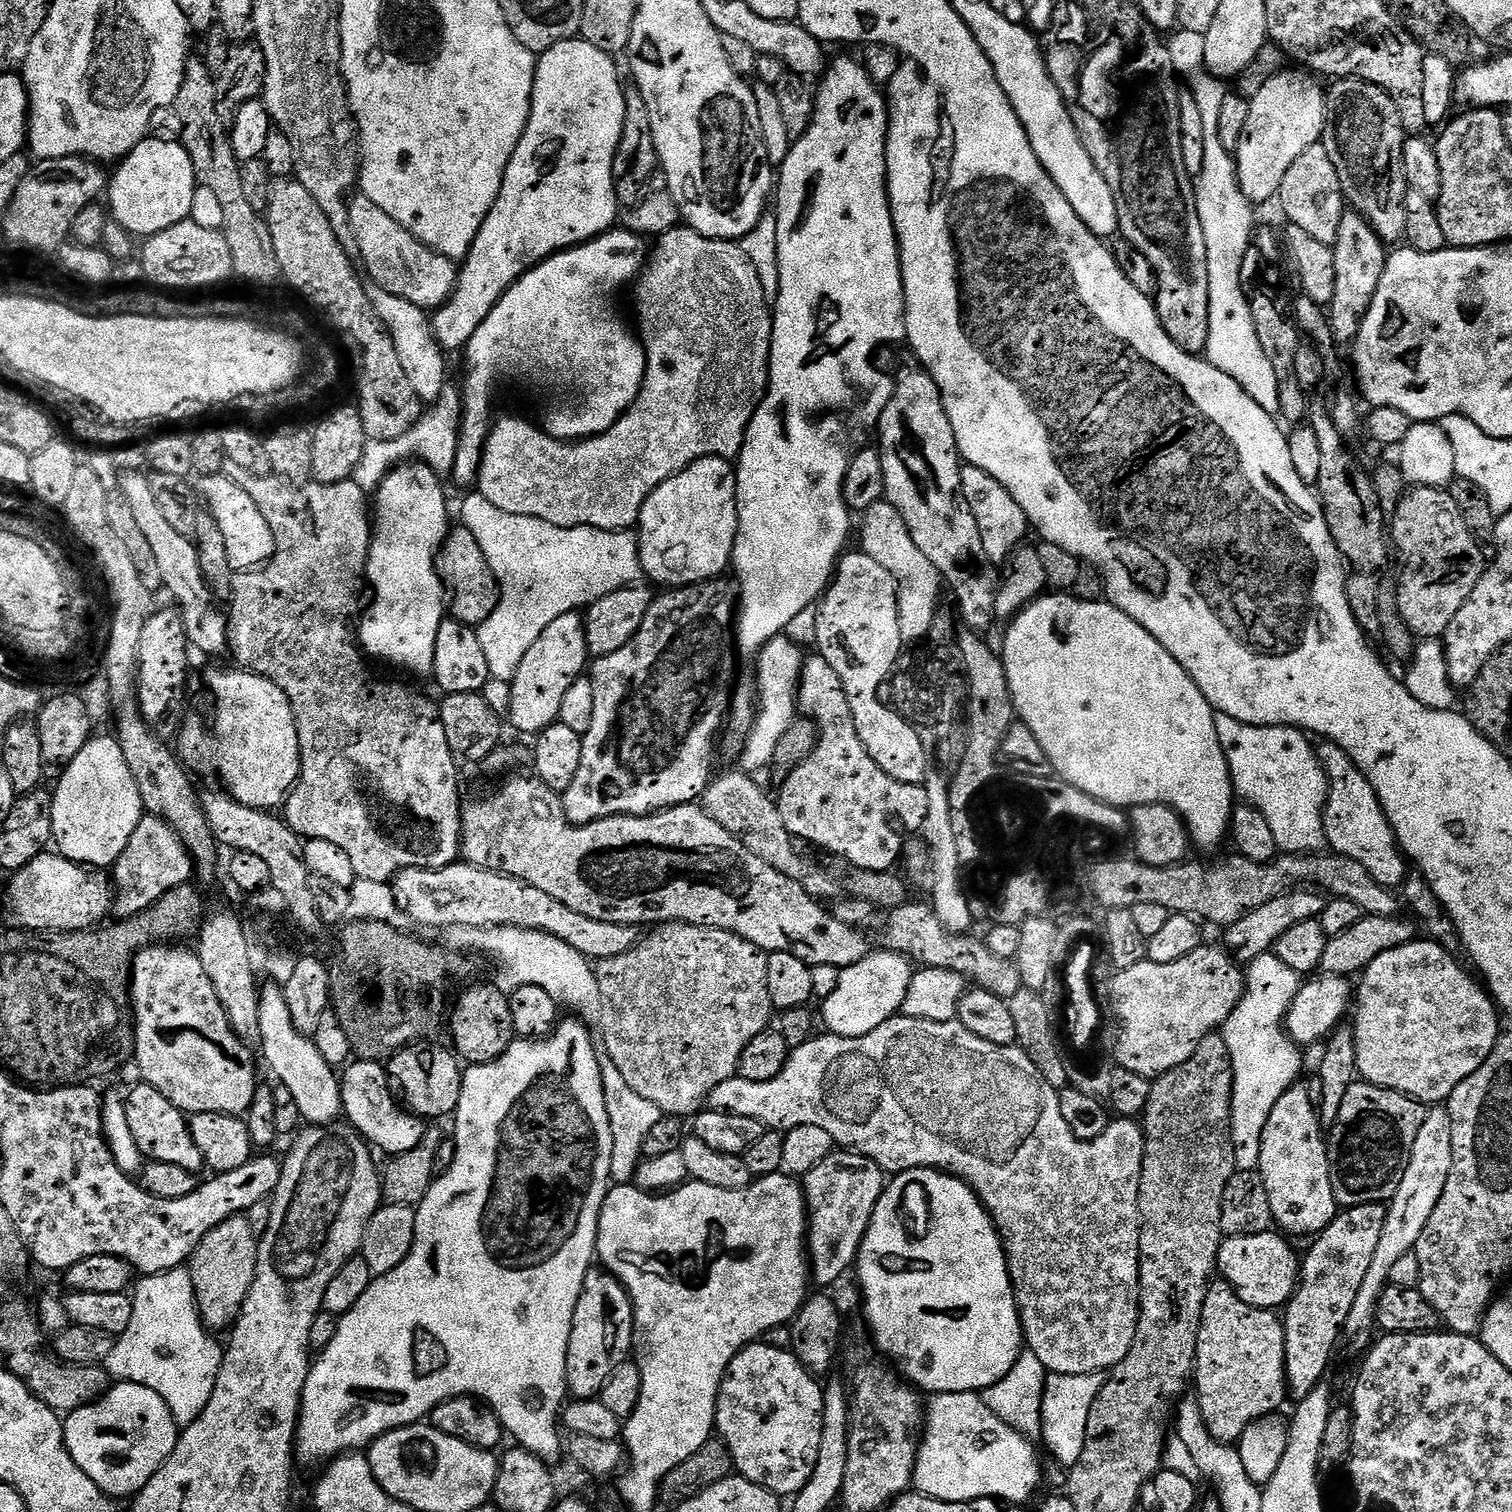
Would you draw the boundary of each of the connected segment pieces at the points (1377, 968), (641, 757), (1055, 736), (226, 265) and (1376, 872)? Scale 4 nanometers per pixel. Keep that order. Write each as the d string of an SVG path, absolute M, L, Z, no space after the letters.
M1417 938L1410 944L1403 944L1394 950L1386 950L1386 954L1378 954L1378 958L1374 958L1374 962L1370 962L1370 966L1364 969L1359 977L1359 980L1361 979L1360 988L1358 984L1354 992L1356 1071L1363 1083L1400 1092L1403 1096L1410 1096L1413 1100L1418 1100L1425 1106L1436 1106L1447 1101L1448 1096L1454 1094L1456 1087L1466 1078L1470 1078L1470 1074L1474 1074L1474 1070L1478 1070L1478 1066L1482 1066L1482 1062L1486 1062L1486 1058L1490 1058L1490 1050L1494 1050L1494 1042L1502 1034L1502 1027L1500 1028L1501 1013L1498 1011L1491 995L1482 987L1481 981L1467 967L1464 969L1456 959L1457 957L1453 953L1446 951L1436 941Z
M724 578L703 580L701 584L686 584L675 589L675 591L668 595L672 596L664 596L661 598L661 600L659 597L659 599L653 603L651 610L651 615L653 617L668 616L665 618L665 620L658 621L653 628L651 628L651 626L641 628L640 632L633 640L631 640L626 646L622 646L622 650L614 650L614 654L610 654L609 656L601 656L591 661L590 679L592 682L592 689L594 690L594 718L590 718L590 730L586 730L584 733L582 733L584 745L582 746L582 763L578 766L578 775L574 778L574 782L570 782L570 786L562 794L562 799L564 802L564 817L572 824L589 824L595 820L605 820L611 816L650 816L653 812L664 811L665 808L677 808L679 804L690 804L699 801L701 797L703 797L710 781L713 779L714 771L712 772L712 759L715 758L716 752L718 756L718 737L721 735L722 729L725 727L726 717L729 715L730 705L734 695L733 685L730 686L728 683L730 683L732 680L732 671L734 671L736 668L736 656L738 657L737 649L734 647L734 636L732 633L734 628L734 609L737 607L738 600L734 595L733 585L731 588L731 586L724 581Z
M1045 594L1020 612L1009 624L1012 625L1004 636L1002 659L1012 695L1012 705L1015 706L1016 715L1022 723L1034 730L1034 738L1038 738L1042 750L1046 750L1046 758L1050 758L1052 771L1057 777L1102 803L1111 804L1121 810L1131 810L1138 804L1167 804L1175 808L1187 824L1188 835L1195 847L1197 844L1200 848L1216 848L1226 840L1232 823L1232 809L1238 797L1232 786L1230 766L1226 762L1222 742L1218 742L1216 712L1212 703L1202 694L1202 690L1198 690L1190 674L1182 670L1178 661L1147 630L1138 626L1134 618L1118 610L1111 602L1080 600L1075 594Z
M191 218L147 237L143 244L144 249L139 249L138 260L140 258L144 276L149 280L145 281L157 289L208 288L233 275L230 246L226 246L223 231L206 230L206 226L198 226Z
M1331 742L1321 745L1318 748L1320 764L1328 775L1328 801L1324 807L1327 847L1337 856L1354 858L1354 862L1366 866L1366 874L1370 874L1370 878L1374 878L1374 882L1384 888L1399 889L1410 870L1404 866L1406 857L1401 852L1394 830L1374 794L1374 786L1370 786L1366 774L1362 774L1362 770L1354 766L1346 750Z

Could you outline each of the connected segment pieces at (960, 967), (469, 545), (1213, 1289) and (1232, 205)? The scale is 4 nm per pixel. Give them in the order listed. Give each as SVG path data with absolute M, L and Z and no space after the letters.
M909 902L901 908L893 908L887 913L888 921L884 924L883 947L890 952L899 952L909 960L925 968L941 968L954 970L962 974L969 985L986 990L998 998L1009 1001L1021 990L1020 975L1015 963L1006 958L997 958L987 943L976 934L951 932L942 922L938 922L938 914L931 903L915 904Z
M463 526L453 527L444 541L436 558L436 571L440 573L440 580L450 593L450 612L455 619L463 624L478 626L494 614L500 604L500 589L496 587L496 579L486 562L486 554L482 554L482 546L478 546L478 538L470 534L470 530Z
M1223 1278L1213 1279L1208 1285L1206 1302L1202 1306L1194 1397L1210 1434L1229 1445L1239 1441L1250 1422L1279 1413L1284 1400L1289 1399L1283 1319L1275 1311L1242 1302Z
M1180 28L1167 37L1166 43L1177 77L1182 78L1187 91L1194 94L1194 102L1198 102L1202 127L1206 133L1202 174L1194 180L1198 222L1202 222L1202 238L1206 238L1206 274L1210 286L1210 334L1204 347L1206 359L1209 364L1222 370L1222 374L1230 374L1230 378L1234 378L1234 382L1238 382L1238 386L1242 386L1242 390L1246 390L1248 397L1258 402L1262 410L1276 414L1280 410L1278 381L1270 362L1266 362L1266 354L1262 354L1262 342L1258 342L1258 334L1254 334L1254 318L1250 314L1246 284L1244 288L1244 280L1240 277L1258 221L1252 213L1253 201L1246 198L1240 185L1233 153L1228 152L1226 146L1222 146L1222 138L1218 138L1222 98L1228 96L1229 89L1224 88L1225 81L1221 77L1212 75L1204 65L1206 42L1202 34Z

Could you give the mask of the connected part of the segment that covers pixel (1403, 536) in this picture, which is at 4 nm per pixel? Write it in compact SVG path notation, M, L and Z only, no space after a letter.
M1413 487L1412 492L1408 492L1396 504L1396 509L1390 512L1390 540L1394 545L1394 552L1400 555L1400 589L1397 587L1394 592L1394 599L1398 602L1398 610L1404 619L1404 627L1409 628L1413 636L1420 640L1435 640L1443 637L1444 631L1450 626L1450 622L1454 622L1454 614L1458 614L1458 610L1462 610L1462 606L1466 602L1466 598L1470 598L1470 594L1474 590L1474 586L1478 586L1478 582L1482 579L1486 571L1486 556L1484 560L1484 552L1471 530L1466 526L1466 518L1462 518L1462 510L1458 510L1458 502L1454 502L1454 498L1444 488L1422 488Z

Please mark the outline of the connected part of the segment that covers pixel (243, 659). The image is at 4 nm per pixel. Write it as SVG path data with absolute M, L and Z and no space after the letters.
M225 460L222 475L230 478L230 482L238 482L246 494L258 506L258 510L266 517L276 539L276 553L267 564L253 568L251 572L236 572L232 577L232 596L230 599L230 615L228 616L228 647L230 656L241 669L257 672L270 682L277 684L290 698L290 706L294 710L296 729L298 730L298 746L300 747L300 778L292 787L292 793L282 805L282 819L289 824L297 836L304 840L325 840L334 842L350 858L354 866L354 874L358 880L382 882L395 880L396 875L411 868L445 868L461 859L460 846L460 776L456 760L450 754L450 746L446 742L446 730L442 727L439 703L420 692L415 692L408 684L398 681L379 680L368 669L369 661L362 651L357 633L354 631L354 621L360 608L360 587L366 584L368 570L368 555L372 545L373 517L370 515L370 496L355 484L353 479L334 482L333 484L318 484L309 482L294 485L280 476L259 476L241 470L235 462Z

